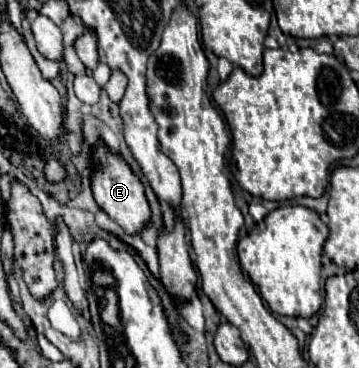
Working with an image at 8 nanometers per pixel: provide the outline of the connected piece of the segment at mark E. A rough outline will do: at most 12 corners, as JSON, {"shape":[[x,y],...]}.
{"shape":[[104,143],[94,151],[98,207],[126,235],[150,227],[140,179]]}

